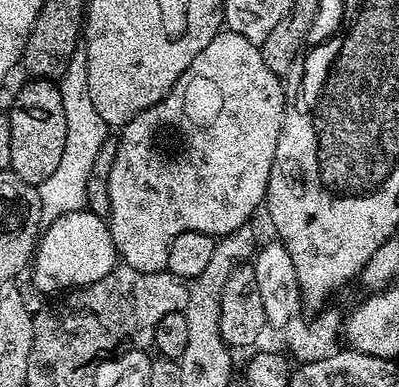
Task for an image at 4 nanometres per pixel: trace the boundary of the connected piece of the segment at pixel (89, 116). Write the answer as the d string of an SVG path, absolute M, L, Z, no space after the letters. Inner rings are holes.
M79 48L72 56L66 73L60 79L60 89L64 100L64 120L68 120L68 140L64 140L64 156L60 156L60 165L56 172L48 176L38 185L42 221L49 224L65 214L74 214L78 210L87 209L86 189L89 173L96 161L96 154L104 144L108 127L100 120L100 112L92 105L92 96L88 96L88 72L86 71L86 51Z

